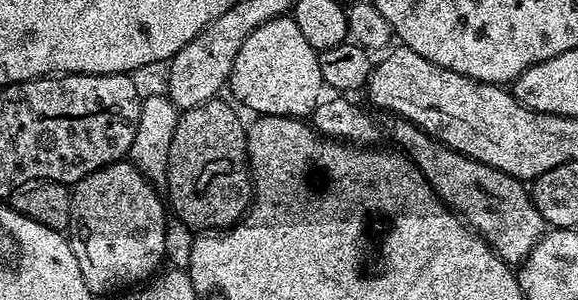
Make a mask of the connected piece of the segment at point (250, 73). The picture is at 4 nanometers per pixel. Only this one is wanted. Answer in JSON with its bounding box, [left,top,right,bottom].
[227,17,323,119]

